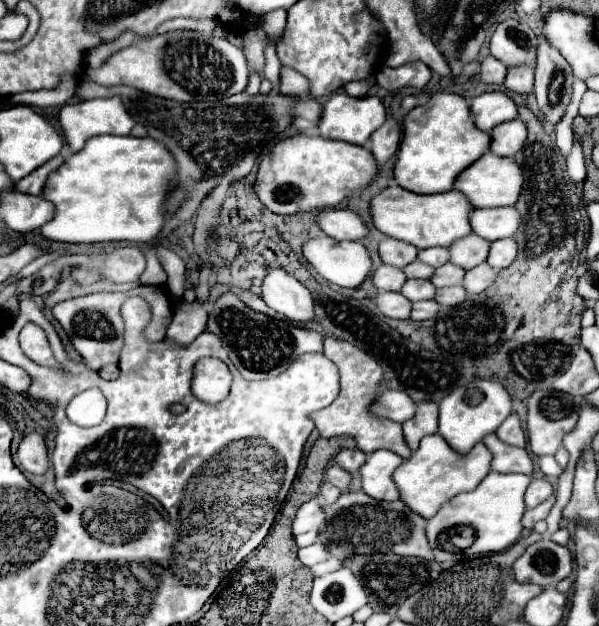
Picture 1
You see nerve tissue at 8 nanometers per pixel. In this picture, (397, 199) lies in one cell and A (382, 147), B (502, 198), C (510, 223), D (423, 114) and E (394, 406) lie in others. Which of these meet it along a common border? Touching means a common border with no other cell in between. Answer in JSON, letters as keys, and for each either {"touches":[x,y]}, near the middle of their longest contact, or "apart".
{"A":"apart","B":{"touches":[464,196]},"C":{"touches":[468,221]},"D":{"touches":[419,192]},"E":"apart"}

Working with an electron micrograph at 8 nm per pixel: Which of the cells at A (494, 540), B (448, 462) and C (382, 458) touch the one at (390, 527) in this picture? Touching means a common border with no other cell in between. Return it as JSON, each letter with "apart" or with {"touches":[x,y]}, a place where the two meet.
{"A":{"touches":[427,541]},"B":{"touches":[412,510]},"C":{"touches":[376,498]}}

